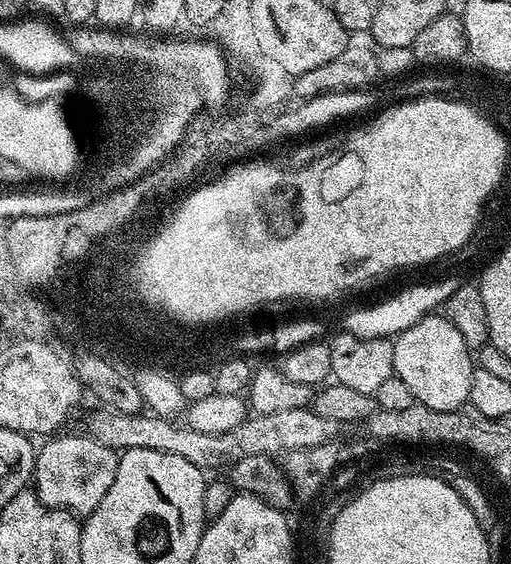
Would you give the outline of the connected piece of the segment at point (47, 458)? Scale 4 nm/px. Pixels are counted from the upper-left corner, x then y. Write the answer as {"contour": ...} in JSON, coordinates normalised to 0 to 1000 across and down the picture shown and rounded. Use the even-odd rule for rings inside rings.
{"contour":[[[112,770],[72,794],[72,823],[65,830],[63,863],[94,901],[123,901],[153,918],[174,915],[202,890],[202,876],[225,855],[231,803],[202,791],[172,770]]]}

